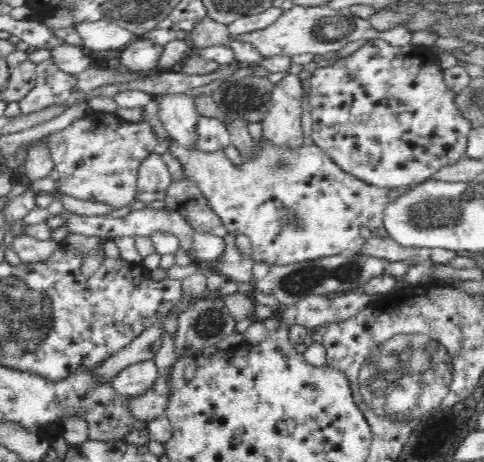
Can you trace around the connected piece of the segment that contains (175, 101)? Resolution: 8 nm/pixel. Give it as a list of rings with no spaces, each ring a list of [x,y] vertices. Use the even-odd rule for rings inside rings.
[[[185,94],[162,96],[156,116],[171,139],[183,147],[192,146],[198,138],[196,125],[200,115],[193,98]]]

